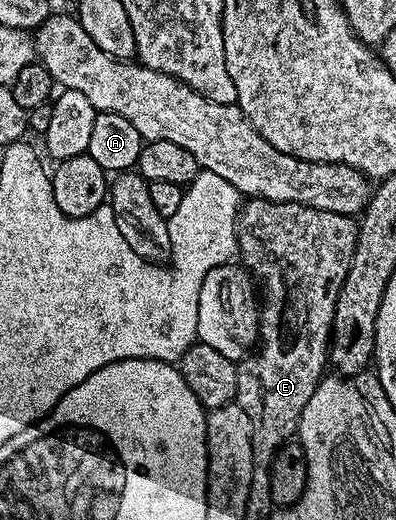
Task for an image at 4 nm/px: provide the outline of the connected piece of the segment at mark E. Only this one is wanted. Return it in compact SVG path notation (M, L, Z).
M257 196L247 202L250 203L247 206L245 203L238 215L237 253L240 258L242 254L241 265L253 275L260 287L257 337L260 345L252 356L241 363L236 404L244 413L252 416L252 438L255 443L286 442L295 437L304 404L312 400L312 392L316 392L324 374L322 369L328 366L330 329L334 327L336 300L356 252L358 222L348 214L324 212L295 202L269 202Z

